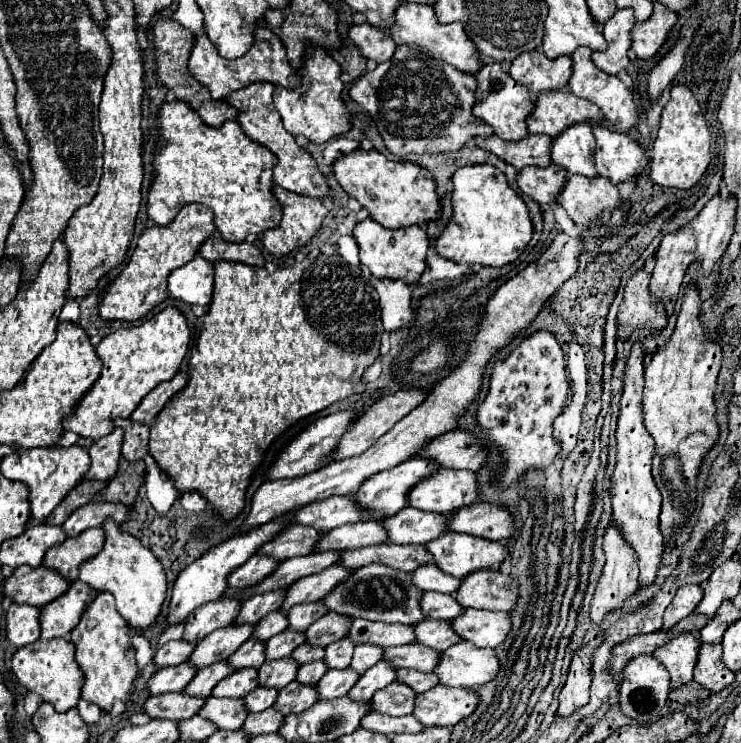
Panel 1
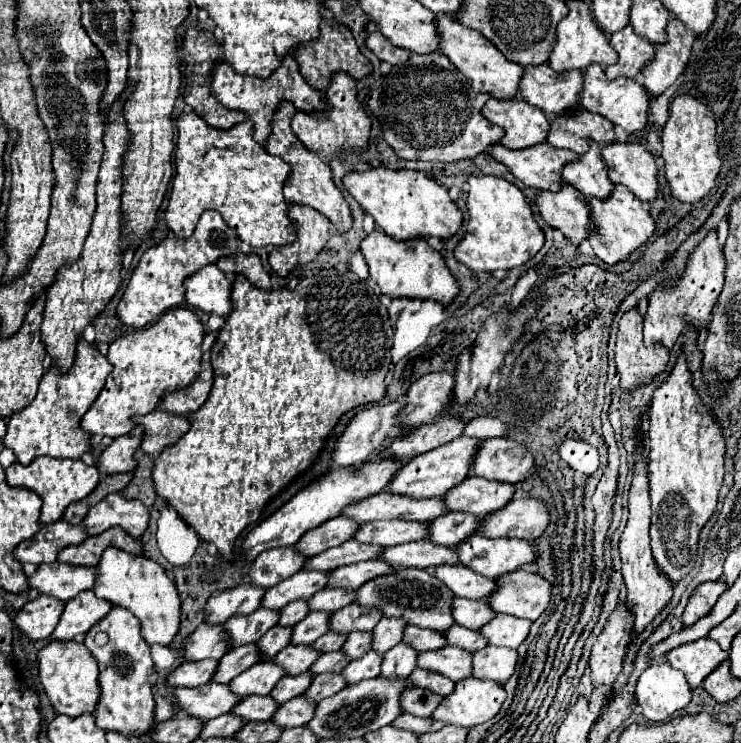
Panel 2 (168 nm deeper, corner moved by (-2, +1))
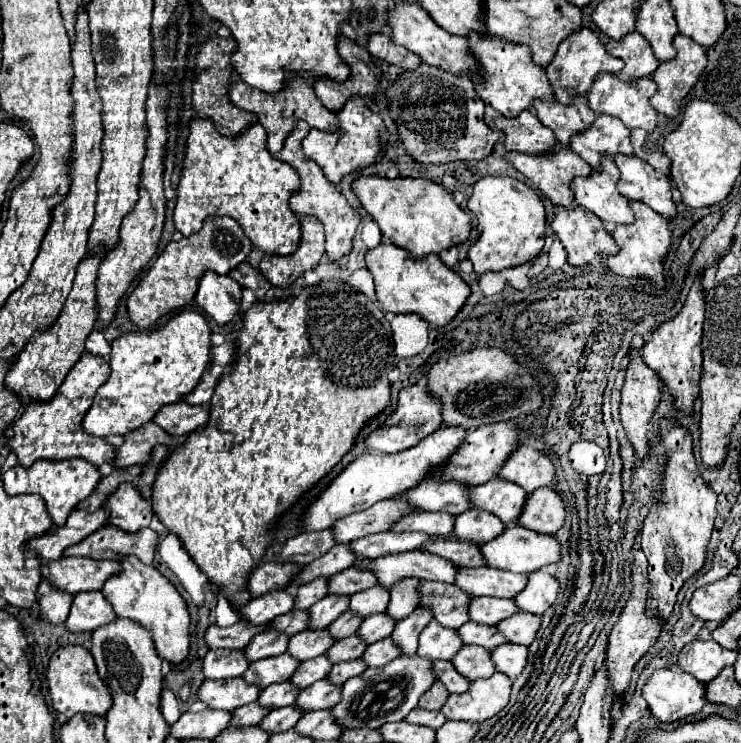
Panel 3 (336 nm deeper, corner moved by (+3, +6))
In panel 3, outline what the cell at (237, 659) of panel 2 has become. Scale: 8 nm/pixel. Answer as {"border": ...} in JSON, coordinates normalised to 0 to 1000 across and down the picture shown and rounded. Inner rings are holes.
{"border":[[[351,851],[329,872],[329,883],[332,883],[332,888],[343,891],[343,888],[351,888],[351,886],[383,880],[389,861],[391,861],[389,856],[381,856],[381,853],[372,853],[372,851]]]}

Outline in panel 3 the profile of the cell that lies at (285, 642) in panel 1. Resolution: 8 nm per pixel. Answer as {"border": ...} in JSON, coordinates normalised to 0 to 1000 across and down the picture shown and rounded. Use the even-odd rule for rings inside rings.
{"border":[[[437,802],[435,808],[429,808],[418,821],[418,832],[416,832],[416,845],[418,848],[435,848],[443,845],[443,840],[448,840],[448,834],[453,834],[462,824],[467,824],[470,818],[470,802]]]}

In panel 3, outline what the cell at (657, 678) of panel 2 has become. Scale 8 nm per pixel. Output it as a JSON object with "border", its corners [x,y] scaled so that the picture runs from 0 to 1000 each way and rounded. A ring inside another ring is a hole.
{"border":[[[910,899],[883,902],[866,926],[866,939],[877,961],[891,972],[920,969],[945,958],[953,948],[950,921]]]}

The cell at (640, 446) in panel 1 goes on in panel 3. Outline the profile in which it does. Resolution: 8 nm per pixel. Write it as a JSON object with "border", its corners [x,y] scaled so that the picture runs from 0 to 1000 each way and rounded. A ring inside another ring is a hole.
{"border":[[[861,738],[856,746],[856,762],[853,762],[853,794],[850,794],[850,808],[845,810],[845,816],[837,824],[834,837],[829,840],[826,851],[823,851],[823,861],[821,861],[821,878],[818,878],[818,888],[821,888],[821,902],[823,902],[823,921],[829,926],[829,931],[834,937],[839,937],[839,931],[848,926],[850,918],[850,907],[856,894],[866,886],[866,880],[872,880],[872,875],[885,864],[891,848],[893,848],[893,837],[888,834],[888,829],[877,829],[872,824],[872,802],[874,802],[874,773],[872,773],[872,748],[869,743]]]}

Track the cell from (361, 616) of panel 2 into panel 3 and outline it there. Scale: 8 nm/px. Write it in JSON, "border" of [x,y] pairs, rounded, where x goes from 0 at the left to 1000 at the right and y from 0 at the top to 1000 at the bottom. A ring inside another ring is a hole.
{"border":[[[505,789],[497,791],[491,797],[483,797],[480,802],[472,802],[472,816],[470,821],[480,829],[499,829],[499,826],[510,826],[518,824],[526,808],[526,797],[518,789]]]}

